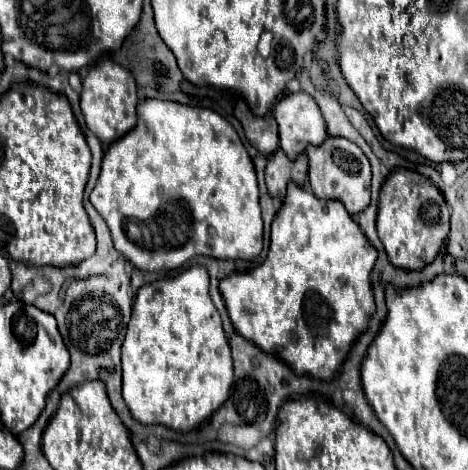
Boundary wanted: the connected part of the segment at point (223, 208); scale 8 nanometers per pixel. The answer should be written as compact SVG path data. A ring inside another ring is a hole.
M167 100L137 104L137 126L105 152L101 176L89 196L111 230L115 248L139 270L173 270L193 256L251 260L263 248L257 174L235 128L217 112Z

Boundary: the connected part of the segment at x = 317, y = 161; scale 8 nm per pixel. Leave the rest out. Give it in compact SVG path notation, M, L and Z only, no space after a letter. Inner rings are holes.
M329 136L319 146L307 146L305 150L309 158L309 184L317 198L321 200L341 200L351 216L363 212L369 204L369 186L371 186L371 166L363 150L341 138L341 136Z

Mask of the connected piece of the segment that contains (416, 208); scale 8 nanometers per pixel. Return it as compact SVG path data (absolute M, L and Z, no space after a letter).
M395 168L379 190L379 240L393 266L403 270L421 270L439 254L449 232L449 206L443 194L421 174Z

